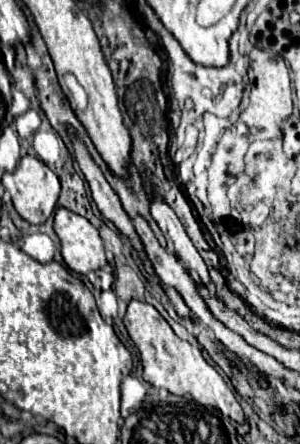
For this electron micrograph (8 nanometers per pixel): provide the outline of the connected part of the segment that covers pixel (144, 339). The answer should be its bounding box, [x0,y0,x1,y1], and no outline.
[123,301,243,423]

